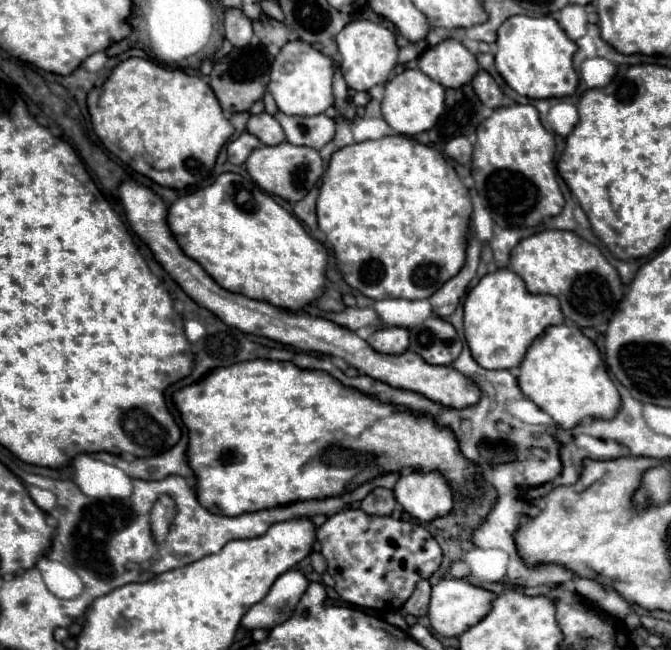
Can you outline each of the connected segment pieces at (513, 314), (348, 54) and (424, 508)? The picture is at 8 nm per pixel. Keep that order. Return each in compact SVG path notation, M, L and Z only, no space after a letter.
M499 268L479 280L465 298L465 340L473 358L487 370L517 368L527 354L527 346L543 334L547 326L561 324L559 300L549 294L527 294L523 280L509 268Z
M369 20L349 22L337 34L337 46L339 46L339 54L341 54L343 78L345 78L347 86L355 92L367 92L377 84L385 84L397 64L399 48L395 44L395 34L389 28L383 28Z
M439 470L401 474L393 492L403 510L419 522L431 522L453 508L451 486Z

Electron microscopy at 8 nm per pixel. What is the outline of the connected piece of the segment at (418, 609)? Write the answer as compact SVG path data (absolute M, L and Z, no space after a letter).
M421 580L417 584L415 592L411 594L411 598L401 608L401 616L407 616L407 614L411 614L415 618L425 616L429 610L429 600L431 600L431 584L429 584L429 580Z

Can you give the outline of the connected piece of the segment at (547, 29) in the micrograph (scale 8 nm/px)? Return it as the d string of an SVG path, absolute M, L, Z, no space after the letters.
M511 16L497 32L495 66L503 80L521 96L531 100L571 96L579 84L573 68L577 44L561 30L551 16Z

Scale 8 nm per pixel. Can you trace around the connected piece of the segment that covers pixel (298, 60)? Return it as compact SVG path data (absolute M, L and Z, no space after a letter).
M295 40L281 48L279 56L271 66L271 82L269 92L273 94L277 108L287 116L317 116L323 114L333 104L331 94L331 78L335 66L331 66L331 58L319 54L319 50L307 46L307 42Z

